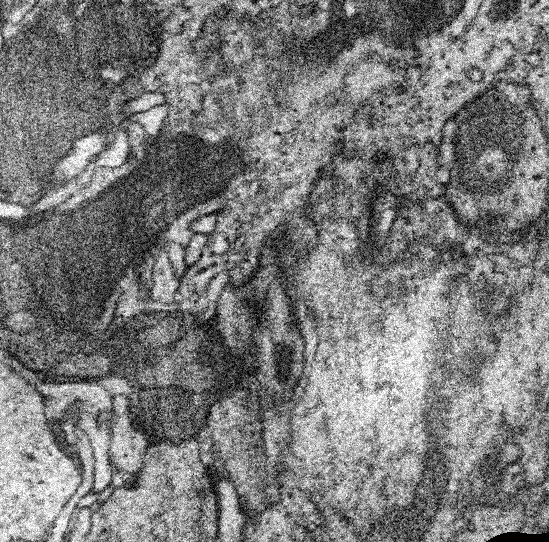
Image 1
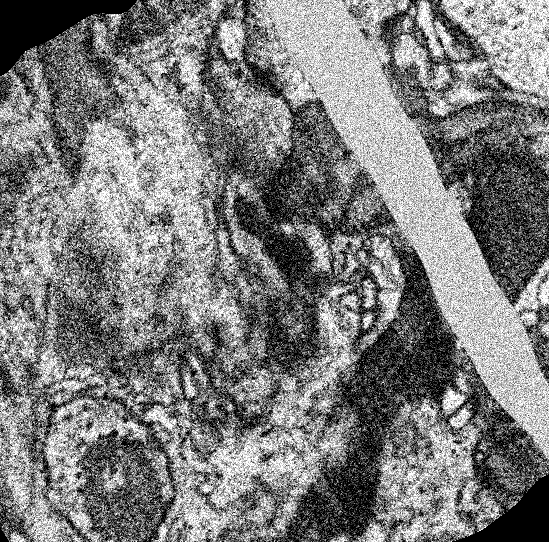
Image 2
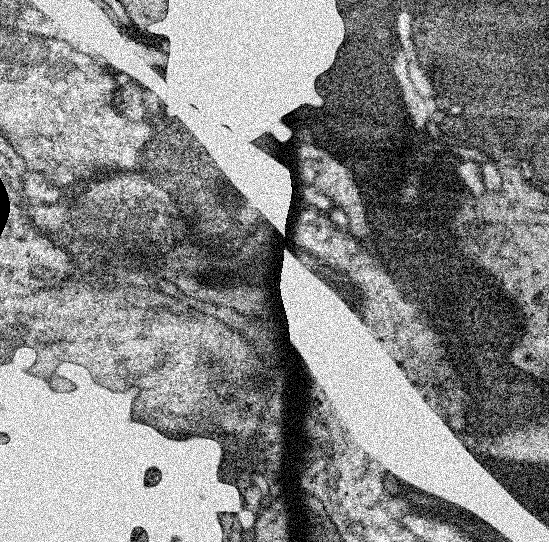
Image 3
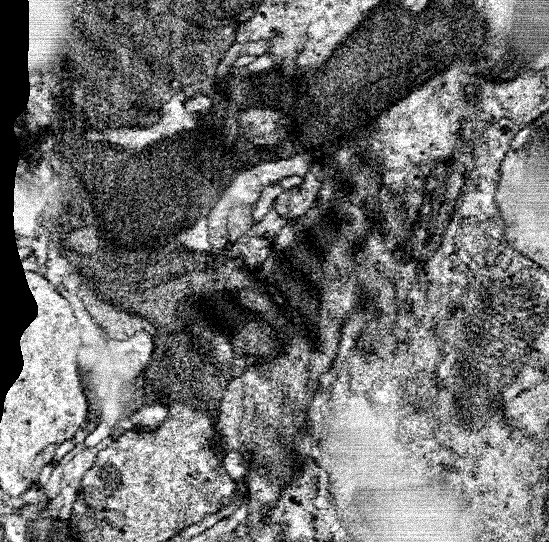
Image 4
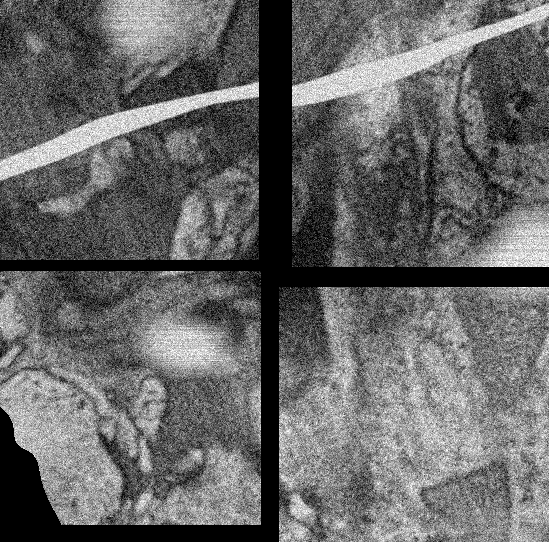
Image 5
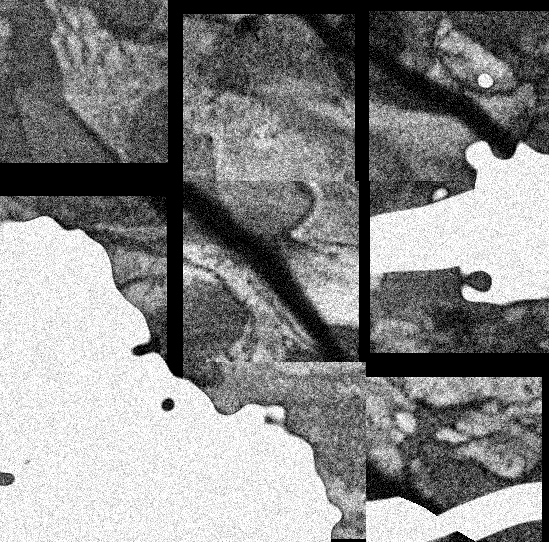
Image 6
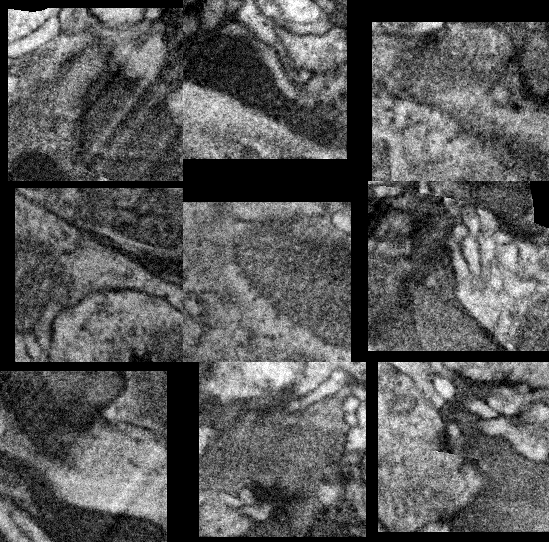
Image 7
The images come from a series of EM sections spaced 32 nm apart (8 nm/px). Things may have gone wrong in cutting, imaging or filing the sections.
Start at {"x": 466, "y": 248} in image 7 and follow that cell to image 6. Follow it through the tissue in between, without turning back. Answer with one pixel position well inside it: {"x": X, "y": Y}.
{"x": 76, "y": 47}

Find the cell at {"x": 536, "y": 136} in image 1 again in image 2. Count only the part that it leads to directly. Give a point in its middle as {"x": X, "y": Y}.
{"x": 112, "y": 487}

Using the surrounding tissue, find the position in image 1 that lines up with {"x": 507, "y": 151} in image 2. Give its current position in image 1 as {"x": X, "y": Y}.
{"x": 64, "y": 327}

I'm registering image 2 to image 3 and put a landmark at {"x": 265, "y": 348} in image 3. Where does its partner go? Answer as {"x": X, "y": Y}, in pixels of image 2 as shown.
{"x": 213, "y": 294}

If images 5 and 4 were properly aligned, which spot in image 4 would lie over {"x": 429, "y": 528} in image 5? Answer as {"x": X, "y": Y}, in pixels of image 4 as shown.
{"x": 350, "y": 528}

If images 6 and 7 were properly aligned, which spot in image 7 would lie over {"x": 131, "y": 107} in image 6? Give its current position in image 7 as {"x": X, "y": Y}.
{"x": 524, "y": 307}

